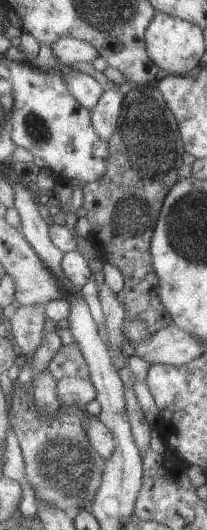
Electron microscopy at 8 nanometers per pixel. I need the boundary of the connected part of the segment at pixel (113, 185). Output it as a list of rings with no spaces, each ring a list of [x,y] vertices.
[[[160,79],[145,86],[135,84],[125,94],[127,99],[125,111],[121,113],[117,130],[110,140],[111,157],[108,173],[98,181],[85,185],[83,190],[83,207],[87,210],[87,218],[92,226],[88,239],[94,242],[101,261],[115,266],[125,278],[124,287],[117,295],[119,302],[126,308],[127,320],[138,318],[145,321],[151,334],[173,324],[158,293],[160,278],[154,267],[152,240],[160,221],[161,211],[164,209],[164,202],[172,188],[181,180],[179,167],[183,165],[183,155],[186,152],[178,129],[178,120],[167,105],[159,83]]]

